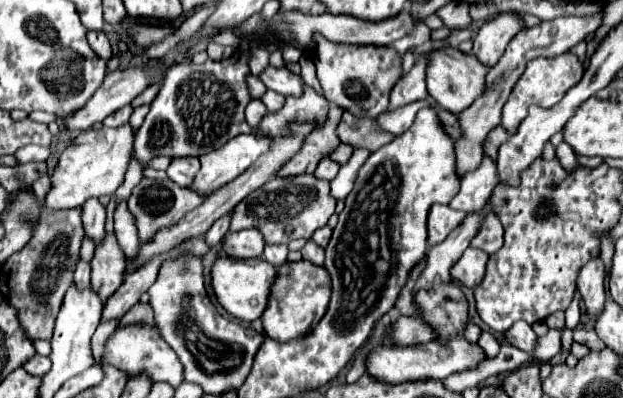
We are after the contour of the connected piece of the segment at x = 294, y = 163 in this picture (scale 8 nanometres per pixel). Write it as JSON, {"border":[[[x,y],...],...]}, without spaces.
{"border":[[[337,105],[329,107],[327,123],[321,129],[315,129],[301,145],[301,149],[279,169],[275,177],[297,177],[303,173],[313,173],[321,157],[329,155],[341,141],[335,135],[335,129],[341,121],[343,111]]]}

